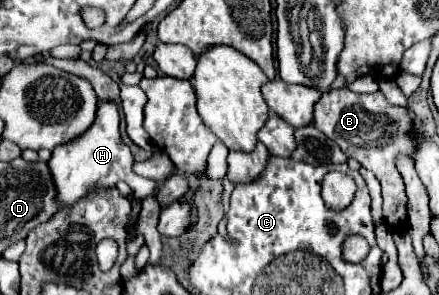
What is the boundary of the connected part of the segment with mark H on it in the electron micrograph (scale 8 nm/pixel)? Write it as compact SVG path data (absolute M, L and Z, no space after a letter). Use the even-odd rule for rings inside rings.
M98 100L98 114L96 120L92 122L90 130L86 130L86 134L80 134L78 138L56 146L56 150L52 152L52 158L48 162L56 188L58 188L58 206L72 206L76 200L80 200L82 196L86 196L88 192L98 188L98 182L106 182L106 186L116 186L116 182L124 180L130 188L132 188L132 196L136 200L142 200L150 194L156 192L156 182L136 176L132 172L132 152L130 148L122 142L120 138L120 114L118 114L118 106L112 100Z

